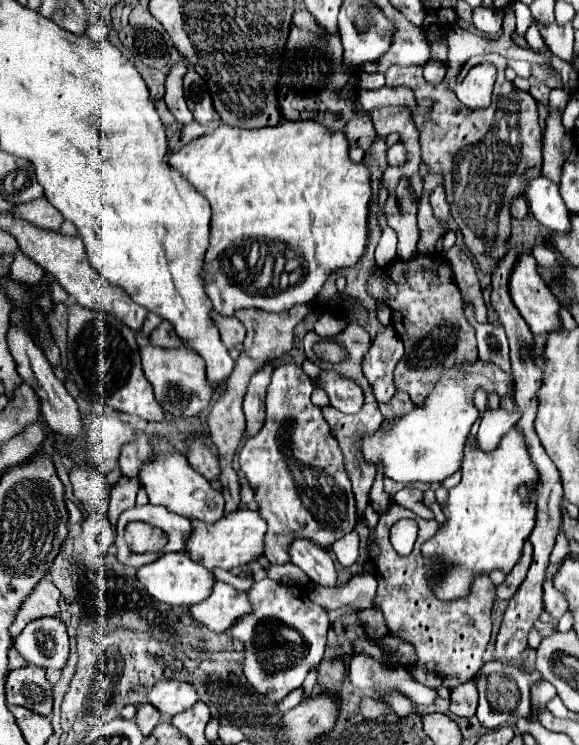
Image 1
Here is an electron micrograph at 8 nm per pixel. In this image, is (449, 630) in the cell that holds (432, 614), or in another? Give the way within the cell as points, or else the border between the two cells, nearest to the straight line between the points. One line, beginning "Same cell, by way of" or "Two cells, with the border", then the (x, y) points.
Same cell, by way of (440, 624)

